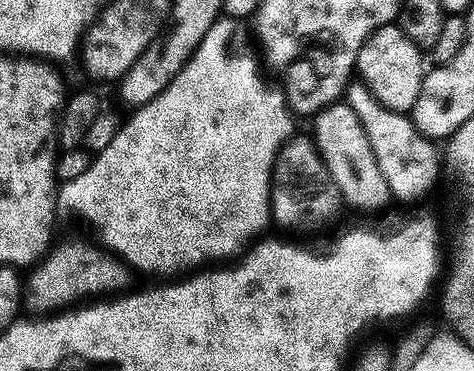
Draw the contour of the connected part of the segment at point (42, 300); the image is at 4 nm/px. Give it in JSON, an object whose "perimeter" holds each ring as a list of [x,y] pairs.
{"perimeter":[[[64,241],[61,245],[53,244],[43,260],[29,273],[32,274],[26,277],[27,308],[29,305],[40,312],[37,314],[52,315],[75,306],[75,301],[82,300],[87,293],[112,295],[123,290],[130,269],[119,257],[109,253],[99,244],[91,245],[88,241]]]}

